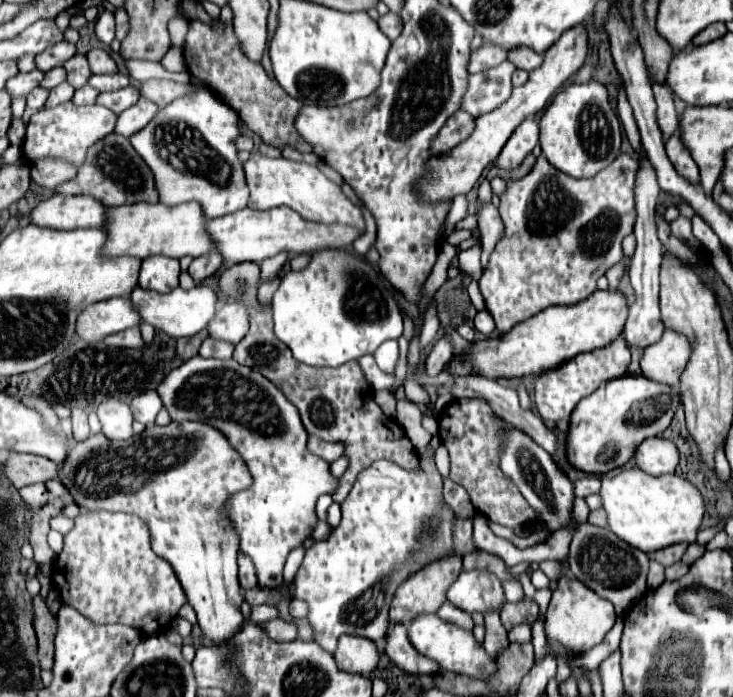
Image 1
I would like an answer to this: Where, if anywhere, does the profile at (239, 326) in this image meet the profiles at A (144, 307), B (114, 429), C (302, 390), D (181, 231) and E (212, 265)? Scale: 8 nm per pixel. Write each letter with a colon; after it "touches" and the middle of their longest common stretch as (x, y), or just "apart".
A: touches (213, 317)
B: apart
C: touches (248, 319)
D: apart
E: apart

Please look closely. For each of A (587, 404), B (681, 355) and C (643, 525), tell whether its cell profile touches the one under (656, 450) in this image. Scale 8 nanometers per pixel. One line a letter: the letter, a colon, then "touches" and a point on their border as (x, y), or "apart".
A: touches (644, 440)
B: apart
C: touches (652, 474)

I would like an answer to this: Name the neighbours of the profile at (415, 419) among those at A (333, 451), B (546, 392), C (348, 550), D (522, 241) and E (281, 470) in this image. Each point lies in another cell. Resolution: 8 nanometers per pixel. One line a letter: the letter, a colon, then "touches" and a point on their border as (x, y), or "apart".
A: apart
B: apart
C: touches (428, 446)
D: apart
E: apart

